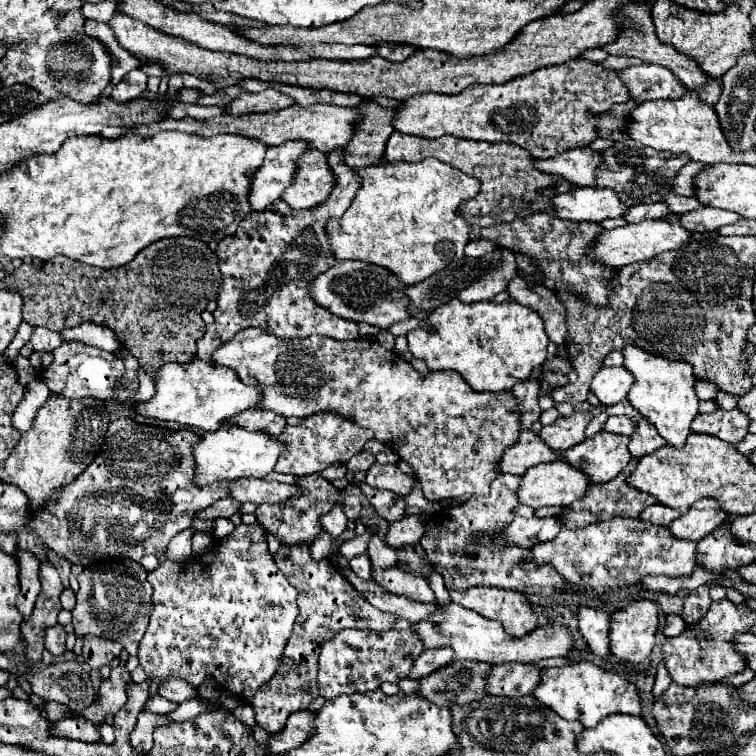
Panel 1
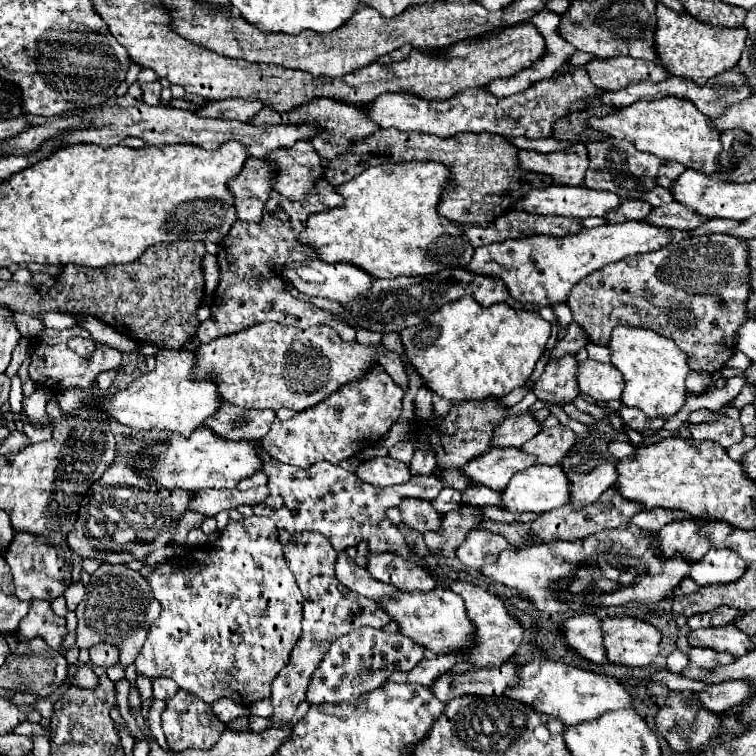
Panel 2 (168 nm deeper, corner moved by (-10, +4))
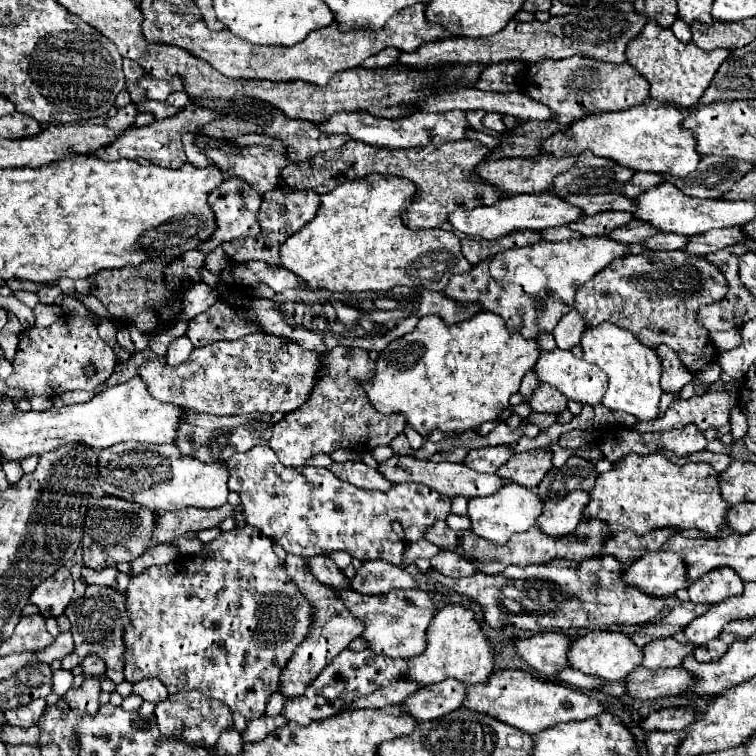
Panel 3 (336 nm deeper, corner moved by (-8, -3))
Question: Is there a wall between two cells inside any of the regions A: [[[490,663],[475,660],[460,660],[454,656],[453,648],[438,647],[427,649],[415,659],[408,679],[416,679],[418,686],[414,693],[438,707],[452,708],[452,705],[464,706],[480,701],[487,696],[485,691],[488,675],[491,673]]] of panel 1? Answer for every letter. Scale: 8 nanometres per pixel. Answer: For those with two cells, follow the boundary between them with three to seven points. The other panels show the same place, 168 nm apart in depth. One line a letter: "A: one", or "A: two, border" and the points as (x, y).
A: two, border (454, 657), (446, 664), (438, 666), (417, 680)

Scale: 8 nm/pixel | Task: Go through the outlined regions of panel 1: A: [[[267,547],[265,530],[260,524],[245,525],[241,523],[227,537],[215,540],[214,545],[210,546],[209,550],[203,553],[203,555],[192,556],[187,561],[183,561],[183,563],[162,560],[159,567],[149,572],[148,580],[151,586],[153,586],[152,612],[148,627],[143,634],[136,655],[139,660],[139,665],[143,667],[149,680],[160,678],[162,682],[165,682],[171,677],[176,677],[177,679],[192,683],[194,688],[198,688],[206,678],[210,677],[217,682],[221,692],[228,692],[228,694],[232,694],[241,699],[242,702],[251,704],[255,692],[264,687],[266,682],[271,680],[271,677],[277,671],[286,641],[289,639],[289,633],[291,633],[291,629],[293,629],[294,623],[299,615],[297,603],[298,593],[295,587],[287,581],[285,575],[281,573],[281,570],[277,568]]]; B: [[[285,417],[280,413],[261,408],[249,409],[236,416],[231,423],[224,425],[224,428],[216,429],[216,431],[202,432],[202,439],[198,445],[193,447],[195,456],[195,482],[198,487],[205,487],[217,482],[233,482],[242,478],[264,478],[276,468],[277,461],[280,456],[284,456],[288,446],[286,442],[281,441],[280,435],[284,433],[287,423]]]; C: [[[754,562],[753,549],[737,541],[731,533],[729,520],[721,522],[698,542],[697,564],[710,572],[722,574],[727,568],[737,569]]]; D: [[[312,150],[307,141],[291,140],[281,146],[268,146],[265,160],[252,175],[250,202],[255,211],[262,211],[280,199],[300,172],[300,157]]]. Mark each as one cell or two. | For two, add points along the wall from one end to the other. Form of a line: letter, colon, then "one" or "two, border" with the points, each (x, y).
A: one
B: two, border (231, 423), (249, 430), (267, 430), (279, 437)
C: one
D: one

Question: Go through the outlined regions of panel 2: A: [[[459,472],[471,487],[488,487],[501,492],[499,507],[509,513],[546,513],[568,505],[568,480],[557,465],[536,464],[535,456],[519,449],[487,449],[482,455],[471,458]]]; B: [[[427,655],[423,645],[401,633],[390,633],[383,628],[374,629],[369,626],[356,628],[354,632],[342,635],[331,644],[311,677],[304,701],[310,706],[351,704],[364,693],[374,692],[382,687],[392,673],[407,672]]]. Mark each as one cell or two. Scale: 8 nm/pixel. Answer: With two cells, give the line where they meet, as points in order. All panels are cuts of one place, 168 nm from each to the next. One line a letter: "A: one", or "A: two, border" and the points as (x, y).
A: two, border (536, 464), (519, 470), (500, 491)
B: one

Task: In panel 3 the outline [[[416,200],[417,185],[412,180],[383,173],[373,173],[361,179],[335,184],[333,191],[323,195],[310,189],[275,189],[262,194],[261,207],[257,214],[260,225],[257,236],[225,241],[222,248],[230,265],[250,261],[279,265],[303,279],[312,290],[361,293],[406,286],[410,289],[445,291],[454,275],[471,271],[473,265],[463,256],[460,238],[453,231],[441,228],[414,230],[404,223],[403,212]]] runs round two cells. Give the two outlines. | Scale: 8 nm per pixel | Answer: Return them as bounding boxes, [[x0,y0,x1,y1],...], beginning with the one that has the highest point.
[[279,173,473,293],[222,189,321,265]]

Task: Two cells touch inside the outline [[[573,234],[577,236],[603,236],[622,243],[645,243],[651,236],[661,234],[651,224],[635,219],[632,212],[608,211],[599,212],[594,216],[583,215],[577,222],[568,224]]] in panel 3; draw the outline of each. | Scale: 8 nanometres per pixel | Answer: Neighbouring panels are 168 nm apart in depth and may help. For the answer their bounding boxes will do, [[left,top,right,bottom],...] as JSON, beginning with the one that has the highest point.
[[568,211,635,236],[609,219,662,244]]

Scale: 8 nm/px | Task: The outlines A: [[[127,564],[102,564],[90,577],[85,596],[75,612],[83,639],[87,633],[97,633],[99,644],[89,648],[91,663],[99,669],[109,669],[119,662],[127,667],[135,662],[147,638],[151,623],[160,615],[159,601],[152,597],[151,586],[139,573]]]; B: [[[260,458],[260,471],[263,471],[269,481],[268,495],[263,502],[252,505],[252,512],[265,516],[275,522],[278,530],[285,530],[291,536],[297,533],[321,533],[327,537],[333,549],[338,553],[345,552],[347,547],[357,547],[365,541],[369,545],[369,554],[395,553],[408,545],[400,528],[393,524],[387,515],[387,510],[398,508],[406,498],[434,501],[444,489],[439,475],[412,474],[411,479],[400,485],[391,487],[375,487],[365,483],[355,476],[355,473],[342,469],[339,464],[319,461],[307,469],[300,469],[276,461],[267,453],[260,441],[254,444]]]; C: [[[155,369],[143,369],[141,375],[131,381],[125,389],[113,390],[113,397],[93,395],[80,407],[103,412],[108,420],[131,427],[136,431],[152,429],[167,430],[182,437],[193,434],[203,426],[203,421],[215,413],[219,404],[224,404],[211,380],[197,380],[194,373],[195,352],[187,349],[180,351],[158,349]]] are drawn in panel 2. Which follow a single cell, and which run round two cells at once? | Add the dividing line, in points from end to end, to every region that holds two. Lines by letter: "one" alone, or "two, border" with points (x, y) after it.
A: two, border (100, 642), (111, 644), (118, 651), (119, 661)
B: one
C: one

